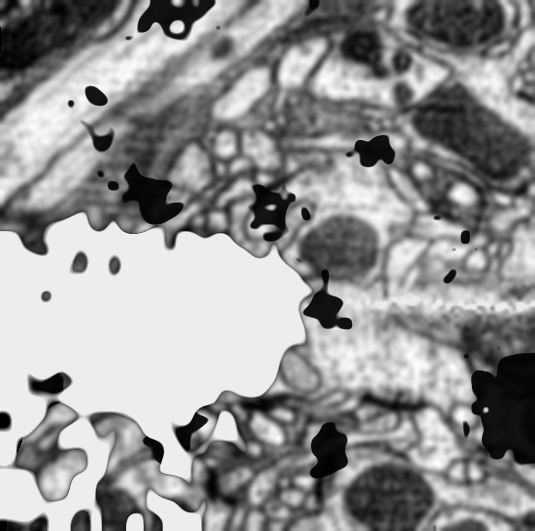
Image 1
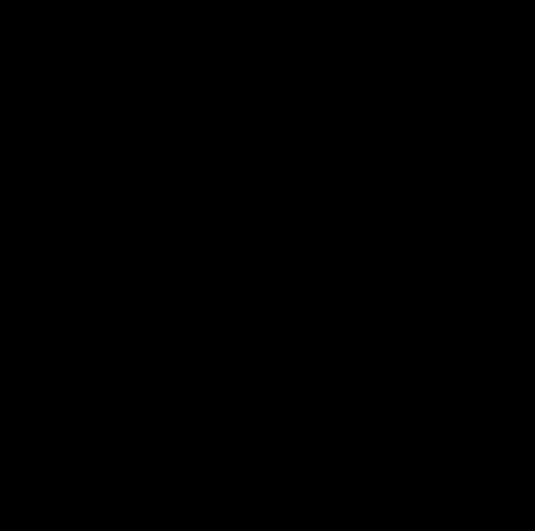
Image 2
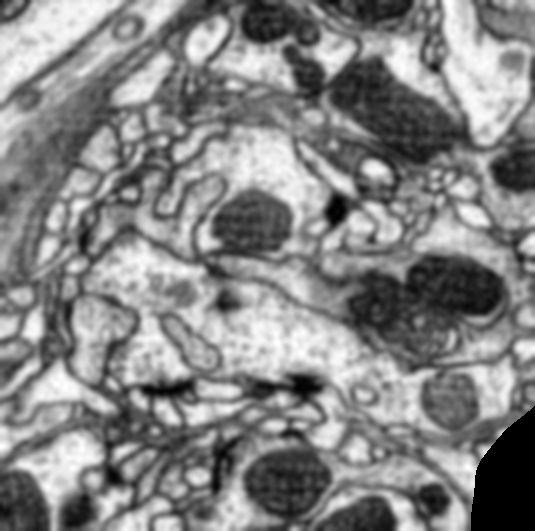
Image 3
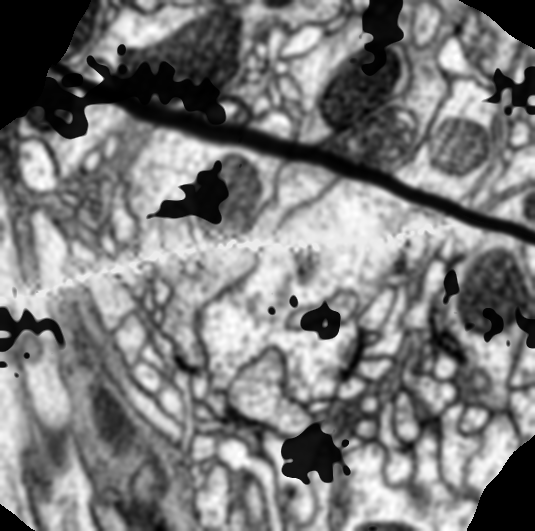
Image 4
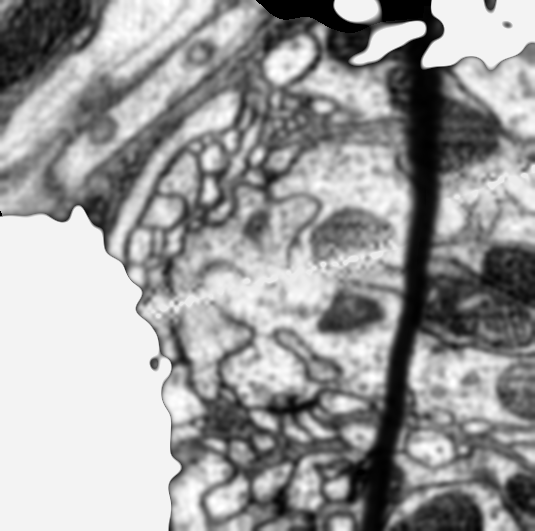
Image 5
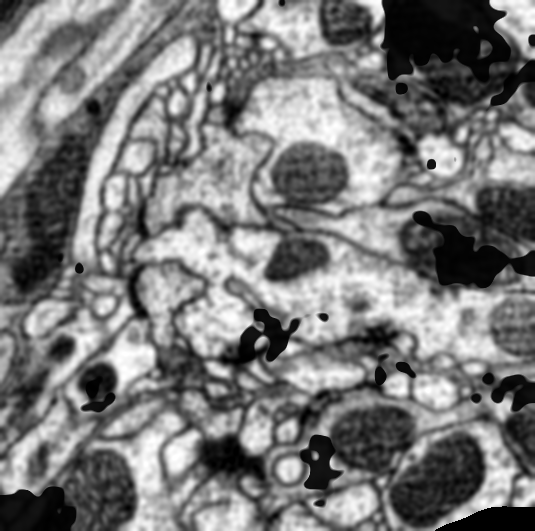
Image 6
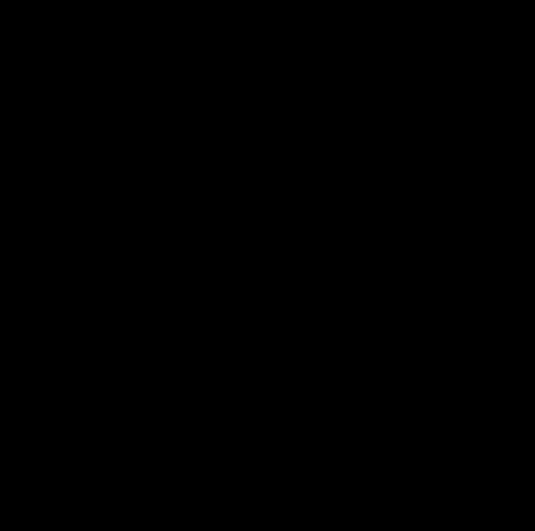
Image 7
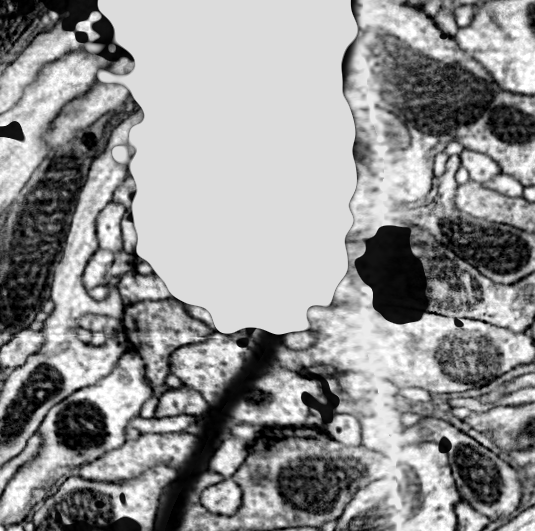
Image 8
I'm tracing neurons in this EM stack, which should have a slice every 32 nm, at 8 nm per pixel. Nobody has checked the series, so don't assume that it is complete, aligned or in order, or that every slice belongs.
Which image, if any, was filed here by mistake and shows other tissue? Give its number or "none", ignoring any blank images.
none

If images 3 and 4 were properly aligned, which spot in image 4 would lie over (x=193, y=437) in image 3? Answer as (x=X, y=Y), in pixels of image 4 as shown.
(x=407, y=354)

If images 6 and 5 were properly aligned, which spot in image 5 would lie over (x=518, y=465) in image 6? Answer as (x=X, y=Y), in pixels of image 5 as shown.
(x=518, y=527)

